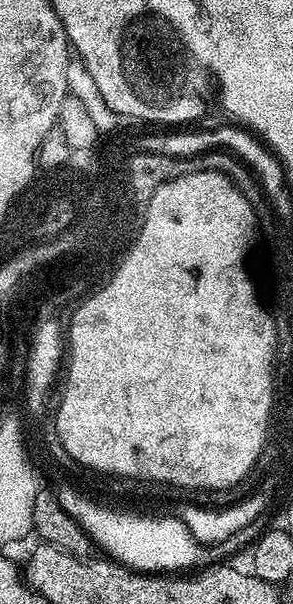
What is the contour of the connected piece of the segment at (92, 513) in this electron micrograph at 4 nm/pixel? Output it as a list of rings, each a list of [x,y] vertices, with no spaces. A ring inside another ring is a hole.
[[[69,482],[59,487],[61,496],[59,503],[71,518],[75,518],[83,526],[98,549],[102,548],[116,563],[142,574],[185,574],[190,570],[204,570],[210,566],[220,565],[228,556],[241,552],[250,547],[261,536],[263,531],[260,523],[247,525],[233,536],[216,546],[201,544],[190,533],[169,532],[169,514],[159,516],[132,516],[129,512],[108,512],[104,503],[79,498],[79,490]],[[113,555],[113,556],[112,556]]]

